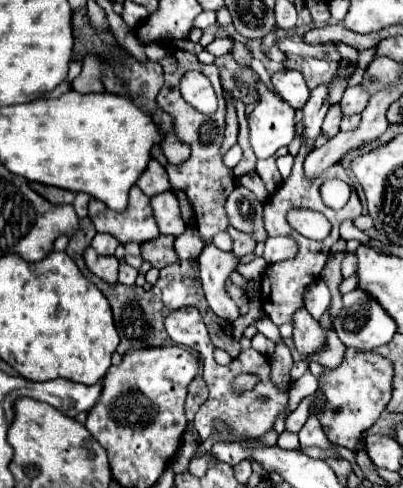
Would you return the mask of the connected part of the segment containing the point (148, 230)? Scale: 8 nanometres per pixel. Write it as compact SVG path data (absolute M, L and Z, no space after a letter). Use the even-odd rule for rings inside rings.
M138 185L130 189L128 207L120 213L114 209L110 211L110 207L98 199L90 199L88 209L96 231L112 233L120 243L128 243L128 241L144 243L160 235L152 215L150 197L144 195L142 189L138 189Z

